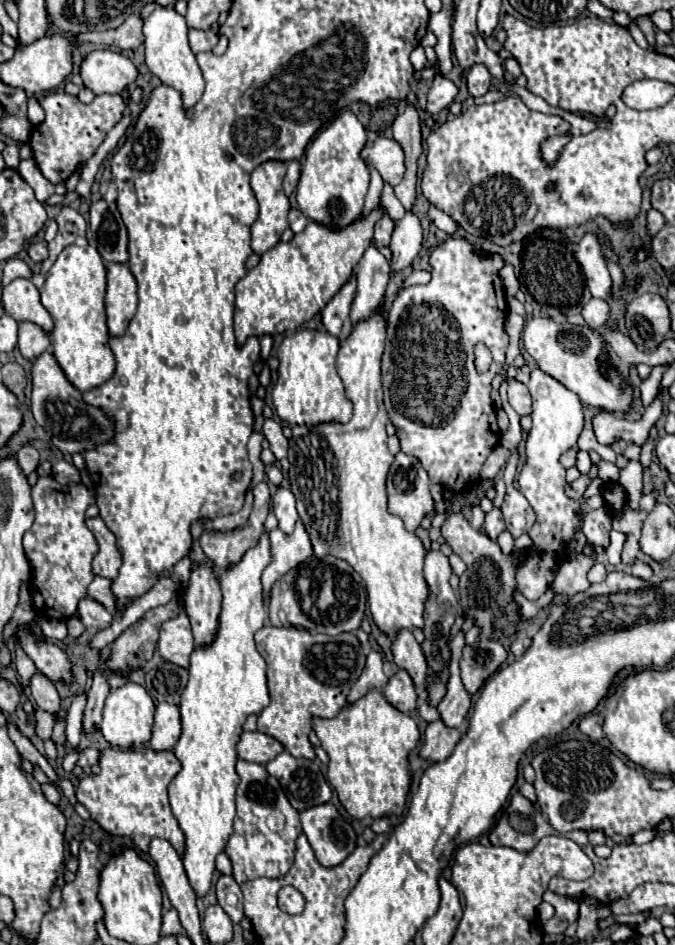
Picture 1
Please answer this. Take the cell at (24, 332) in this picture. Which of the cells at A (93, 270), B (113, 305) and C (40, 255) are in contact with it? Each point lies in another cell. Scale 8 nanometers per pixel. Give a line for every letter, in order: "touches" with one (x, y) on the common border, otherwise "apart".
A: touches (51, 340)
B: apart
C: apart

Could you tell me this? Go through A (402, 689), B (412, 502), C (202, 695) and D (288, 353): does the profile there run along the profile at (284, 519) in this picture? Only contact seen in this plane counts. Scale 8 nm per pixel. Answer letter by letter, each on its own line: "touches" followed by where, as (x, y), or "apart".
A: apart
B: apart
C: touches (276, 518)
D: apart

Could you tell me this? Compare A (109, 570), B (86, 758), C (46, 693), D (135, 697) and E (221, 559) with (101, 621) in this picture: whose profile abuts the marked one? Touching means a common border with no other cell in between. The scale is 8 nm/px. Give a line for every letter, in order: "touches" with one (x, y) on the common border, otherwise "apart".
A: apart
B: apart
C: apart
D: apart
E: apart

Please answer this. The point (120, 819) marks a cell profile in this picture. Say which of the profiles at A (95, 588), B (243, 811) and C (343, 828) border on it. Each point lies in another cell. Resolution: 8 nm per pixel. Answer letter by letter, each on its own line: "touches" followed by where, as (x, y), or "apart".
A: apart
B: apart
C: apart

